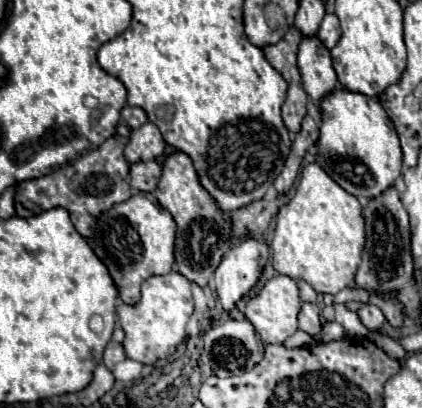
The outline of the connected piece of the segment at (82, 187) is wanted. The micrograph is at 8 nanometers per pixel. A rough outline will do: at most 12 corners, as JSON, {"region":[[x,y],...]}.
{"region":[[128,137],[40,179],[16,185],[16,215],[64,207],[92,237],[94,197],[104,211],[132,197]]}

